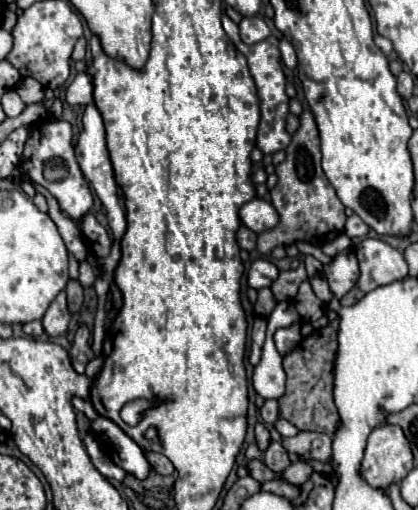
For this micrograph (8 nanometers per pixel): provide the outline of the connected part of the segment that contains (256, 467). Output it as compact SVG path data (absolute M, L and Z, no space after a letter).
M251 460L247 466L249 466L251 476L253 476L255 480L259 480L259 482L269 482L269 480L273 480L273 478L283 478L283 474L275 474L273 470L269 470L263 460Z

